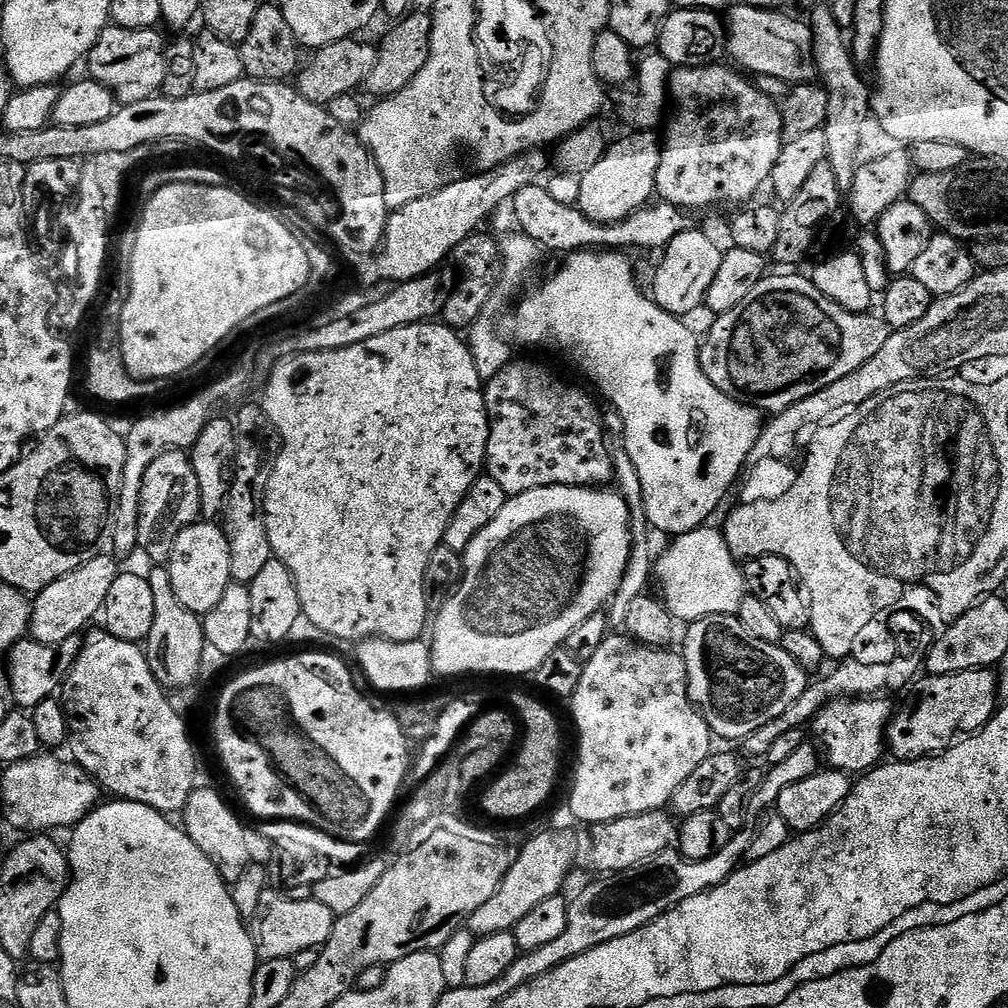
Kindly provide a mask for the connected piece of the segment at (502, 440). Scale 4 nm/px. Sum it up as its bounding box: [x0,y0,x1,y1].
[484,359,612,496]

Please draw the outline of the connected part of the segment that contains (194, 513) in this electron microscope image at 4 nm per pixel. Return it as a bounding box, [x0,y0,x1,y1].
[138,451,200,565]

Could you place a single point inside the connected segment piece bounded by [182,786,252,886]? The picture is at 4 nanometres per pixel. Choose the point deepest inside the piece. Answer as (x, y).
(208, 819)

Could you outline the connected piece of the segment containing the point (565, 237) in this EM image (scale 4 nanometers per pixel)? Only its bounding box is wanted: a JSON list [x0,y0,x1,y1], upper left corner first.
[510,182,689,254]

